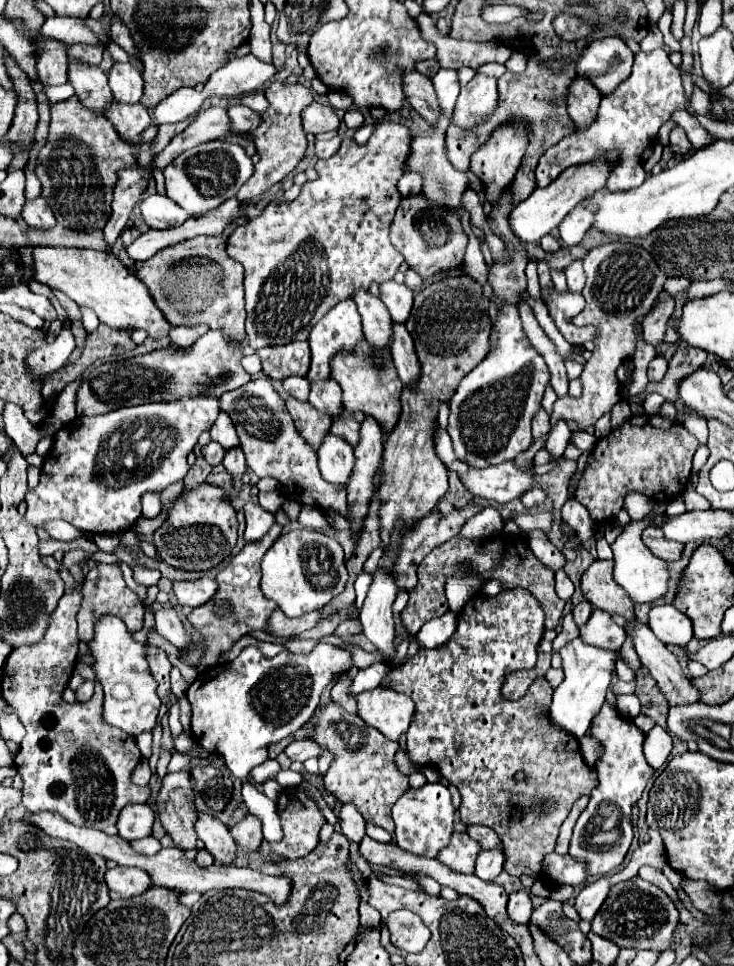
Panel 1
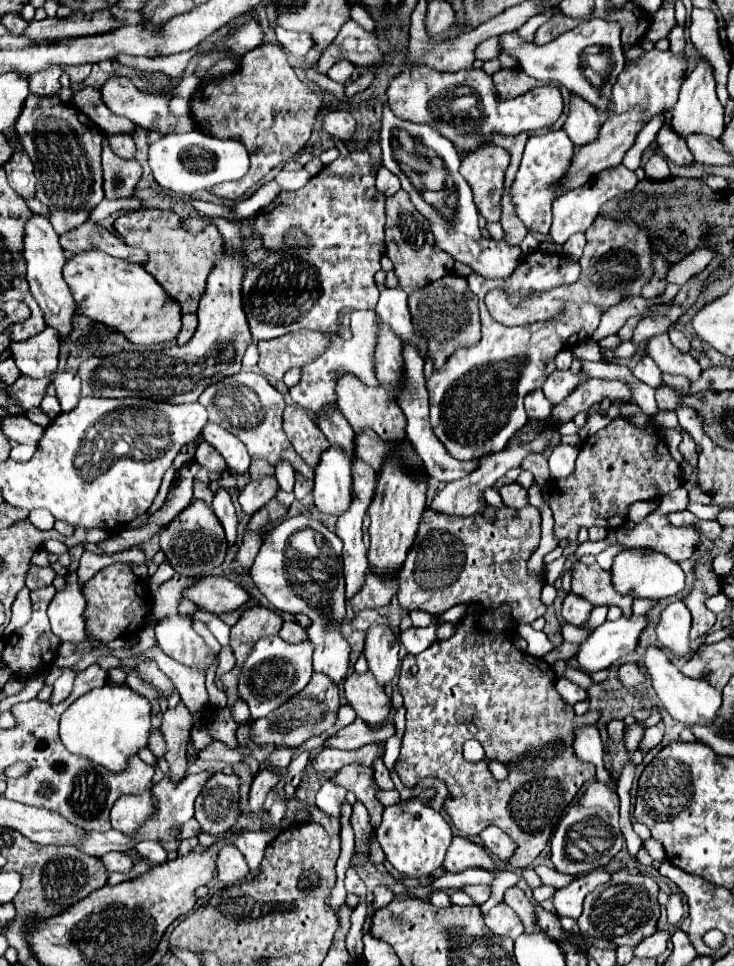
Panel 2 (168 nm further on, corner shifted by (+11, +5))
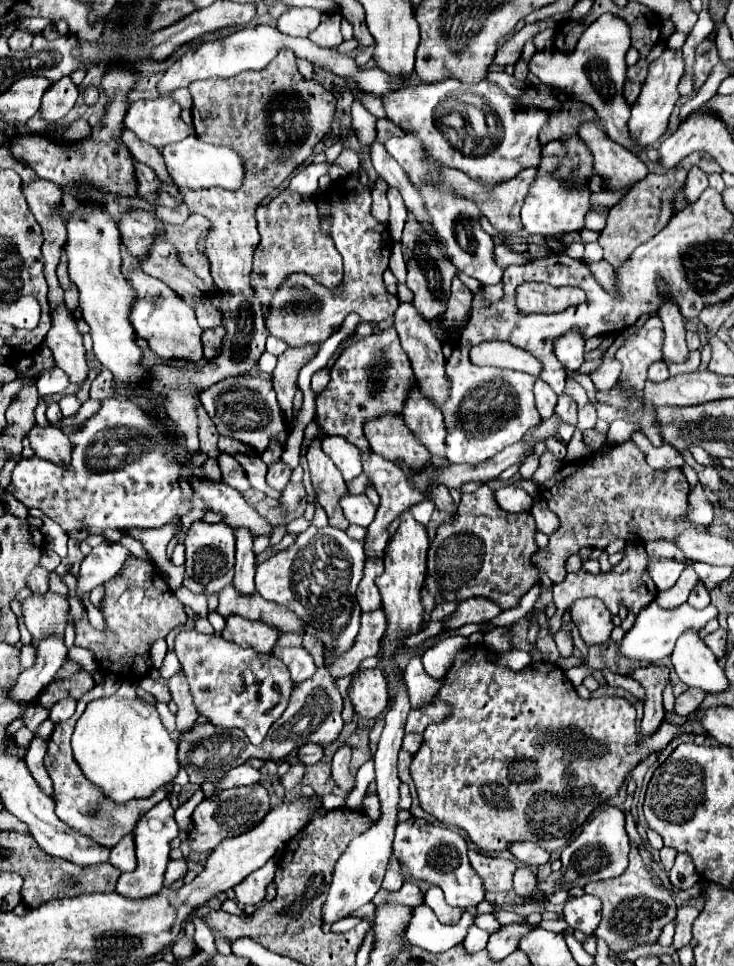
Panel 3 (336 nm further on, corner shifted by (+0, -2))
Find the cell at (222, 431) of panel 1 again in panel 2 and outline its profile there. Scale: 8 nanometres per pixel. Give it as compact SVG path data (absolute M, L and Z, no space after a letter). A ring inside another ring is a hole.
M207 423L205 429L203 429L203 439L207 443L211 443L221 455L223 459L227 461L227 467L235 473L247 473L249 471L249 465L251 465L251 457L245 449L245 445L229 435L229 431L225 431L223 427L219 425L213 425L213 423Z

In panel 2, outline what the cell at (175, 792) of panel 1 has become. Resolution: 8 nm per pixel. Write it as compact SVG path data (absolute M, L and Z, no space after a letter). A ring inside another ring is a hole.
M183 701L177 703L177 707L169 707L163 713L163 739L167 743L165 759L169 763L169 779L181 781L185 777L187 769L187 757L185 757L185 745L189 739L191 729L191 713L183 705Z

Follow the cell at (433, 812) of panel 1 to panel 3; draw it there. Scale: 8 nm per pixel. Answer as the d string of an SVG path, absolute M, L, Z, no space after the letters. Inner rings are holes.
M414 816L410 820L400 822L396 828L394 854L400 860L400 864L406 868L406 872L414 880L424 880L428 884L440 886L450 906L470 908L484 900L482 880L472 870L466 852L468 852L466 840L454 828L436 826L436 824L426 822L424 818L414 818Z

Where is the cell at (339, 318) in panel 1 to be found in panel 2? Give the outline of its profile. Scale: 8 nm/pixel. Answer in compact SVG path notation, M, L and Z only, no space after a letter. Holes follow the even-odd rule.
M353 311L351 313L351 333L353 333L353 337L349 341L345 341L339 335L331 335L329 349L321 357L317 357L313 363L305 365L301 383L291 387L293 401L299 407L311 411L313 415L325 413L327 407L337 409L335 385L337 385L337 379L347 375L347 373L359 377L369 387L379 387L379 381L373 373L373 353L375 353L375 347L377 347L377 325L379 325L379 317L377 317L375 311Z

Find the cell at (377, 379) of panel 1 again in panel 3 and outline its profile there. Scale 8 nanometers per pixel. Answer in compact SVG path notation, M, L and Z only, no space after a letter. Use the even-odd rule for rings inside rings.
M384 412L364 424L364 436L370 448L386 460L404 460L408 466L420 470L430 460L430 452L420 444L414 432L404 424L402 416Z

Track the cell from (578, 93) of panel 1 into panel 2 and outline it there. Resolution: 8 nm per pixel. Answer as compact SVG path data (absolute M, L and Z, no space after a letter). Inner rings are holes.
M573 95L569 117L563 125L563 131L569 135L569 139L573 141L575 147L581 147L581 145L587 145L589 141L597 139L597 133L603 125L601 121L603 121L603 115L597 113L597 109L593 105L589 105L581 97Z

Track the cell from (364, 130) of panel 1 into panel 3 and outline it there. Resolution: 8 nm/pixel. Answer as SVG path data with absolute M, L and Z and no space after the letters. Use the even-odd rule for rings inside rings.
M322 162L322 164L308 164L302 170L298 170L288 184L290 192L298 192L298 194L314 194L318 190L318 178L322 174L328 174L332 164Z

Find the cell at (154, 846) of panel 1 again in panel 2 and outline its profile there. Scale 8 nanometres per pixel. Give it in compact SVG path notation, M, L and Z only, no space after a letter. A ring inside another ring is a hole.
M141 841L135 849L137 849L143 857L149 857L155 865L167 861L167 851L163 849L163 845L161 845L159 841Z

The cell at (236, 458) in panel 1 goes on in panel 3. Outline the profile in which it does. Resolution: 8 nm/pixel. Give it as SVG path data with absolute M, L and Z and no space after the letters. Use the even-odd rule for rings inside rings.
M238 526L234 528L234 536L236 536L236 566L234 566L234 588L238 588L238 592L250 594L254 588L254 552L252 552L252 532L248 532L248 528Z

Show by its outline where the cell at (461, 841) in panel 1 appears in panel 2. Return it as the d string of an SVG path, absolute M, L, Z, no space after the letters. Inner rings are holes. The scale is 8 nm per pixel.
M453 837L453 843L445 857L445 871L447 873L461 873L469 867L481 867L487 871L495 871L495 859L483 845L473 843L467 837Z

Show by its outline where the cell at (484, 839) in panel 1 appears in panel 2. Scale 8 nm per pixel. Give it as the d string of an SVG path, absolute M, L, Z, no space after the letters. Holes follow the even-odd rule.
M487 827L485 833L479 835L479 839L489 849L489 853L493 853L495 857L499 857L503 861L507 861L509 857L513 857L513 853L517 849L517 843L511 841L511 837L505 831L497 829L497 827Z

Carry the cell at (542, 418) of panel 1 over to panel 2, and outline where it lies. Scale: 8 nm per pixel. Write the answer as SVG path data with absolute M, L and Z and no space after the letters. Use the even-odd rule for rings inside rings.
M535 389L525 397L525 409L529 419L545 419L549 417L553 405L549 403L549 399L543 395L541 389Z

